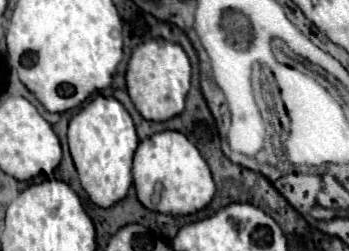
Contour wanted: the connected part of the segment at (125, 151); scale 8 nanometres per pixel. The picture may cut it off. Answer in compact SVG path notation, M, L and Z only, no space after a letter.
M96 96L68 124L68 146L82 188L102 208L120 202L132 186L132 156L138 146L134 122L114 96Z

